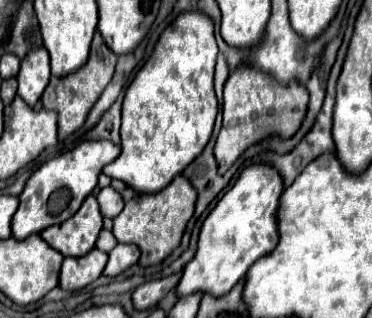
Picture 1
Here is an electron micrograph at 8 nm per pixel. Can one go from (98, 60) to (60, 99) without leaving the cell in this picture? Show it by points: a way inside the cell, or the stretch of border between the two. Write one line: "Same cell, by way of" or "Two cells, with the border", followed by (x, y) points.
Same cell, by way of (67, 87)

